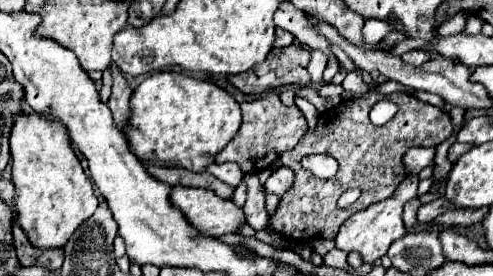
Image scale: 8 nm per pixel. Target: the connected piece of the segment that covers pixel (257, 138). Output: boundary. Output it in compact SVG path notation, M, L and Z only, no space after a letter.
M269 92L253 102L243 102L241 112L243 112L243 122L241 122L239 132L219 152L219 156L215 156L215 162L217 164L237 162L247 174L251 172L257 174L269 168L281 156L281 152L291 150L307 130L303 112L297 106L283 106L277 92Z

